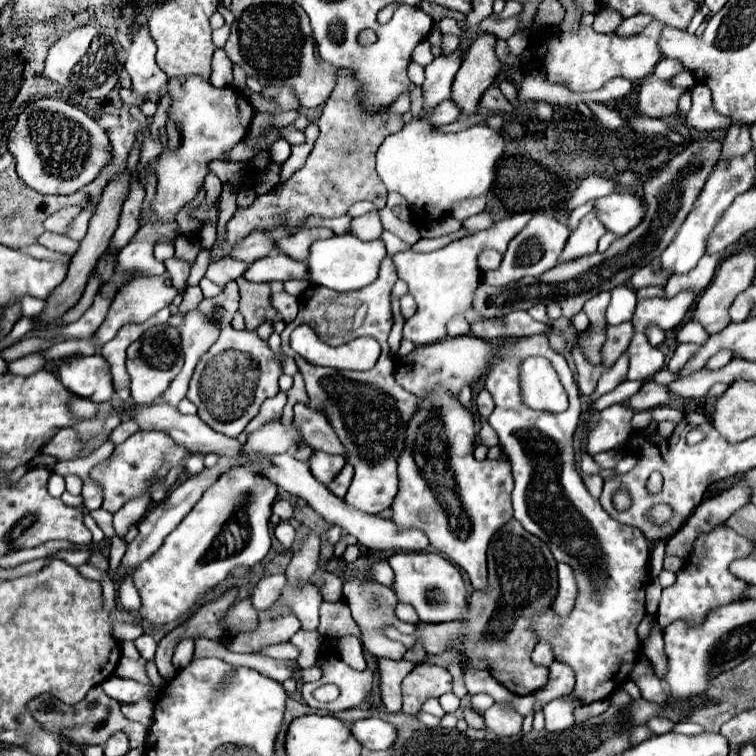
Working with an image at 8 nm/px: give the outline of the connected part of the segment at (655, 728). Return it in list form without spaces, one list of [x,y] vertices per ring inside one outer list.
[[[650,719],[648,729],[652,731],[652,735],[664,735],[664,733],[670,733],[674,729],[674,723],[668,719]]]

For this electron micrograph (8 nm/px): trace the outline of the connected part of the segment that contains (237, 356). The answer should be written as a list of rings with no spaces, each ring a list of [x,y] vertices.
[[[228,325],[220,331],[216,343],[198,361],[186,397],[198,407],[198,417],[206,425],[222,435],[238,437],[258,415],[262,401],[280,391],[280,375],[280,361],[268,349],[266,341],[262,341],[254,331],[236,331]]]

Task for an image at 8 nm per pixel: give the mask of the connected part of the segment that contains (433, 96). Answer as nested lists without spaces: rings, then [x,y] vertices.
[[[440,55],[426,67],[426,81],[422,85],[424,91],[424,109],[436,107],[440,101],[450,99],[450,87],[454,81],[454,75],[460,67],[462,57],[452,55]]]

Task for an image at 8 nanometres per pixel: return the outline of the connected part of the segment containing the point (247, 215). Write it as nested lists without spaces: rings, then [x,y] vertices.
[[[338,77],[332,95],[324,103],[322,117],[318,119],[320,137],[316,139],[306,163],[278,189],[258,197],[248,209],[238,211],[230,219],[226,229],[226,245],[216,253],[218,259],[224,257],[238,239],[250,235],[254,229],[278,227],[276,233],[282,237],[282,231],[286,235],[294,233],[296,227],[300,227],[310,215],[342,217],[356,201],[372,201],[378,209],[386,205],[388,191],[376,175],[376,151],[386,135],[400,131],[404,123],[402,117],[390,113],[390,109],[376,115],[366,113],[356,97],[356,91],[358,81],[354,77]]]

